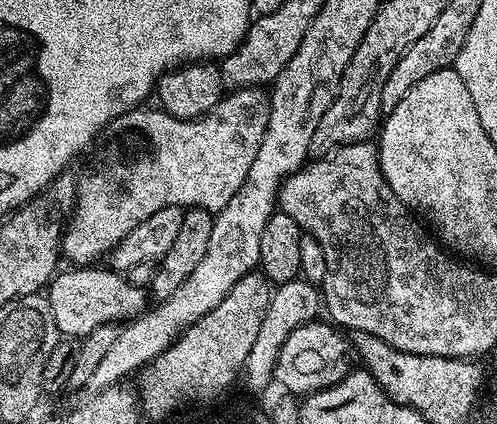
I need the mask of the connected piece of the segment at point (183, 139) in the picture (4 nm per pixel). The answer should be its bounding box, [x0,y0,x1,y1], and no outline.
[60,87,269,267]

